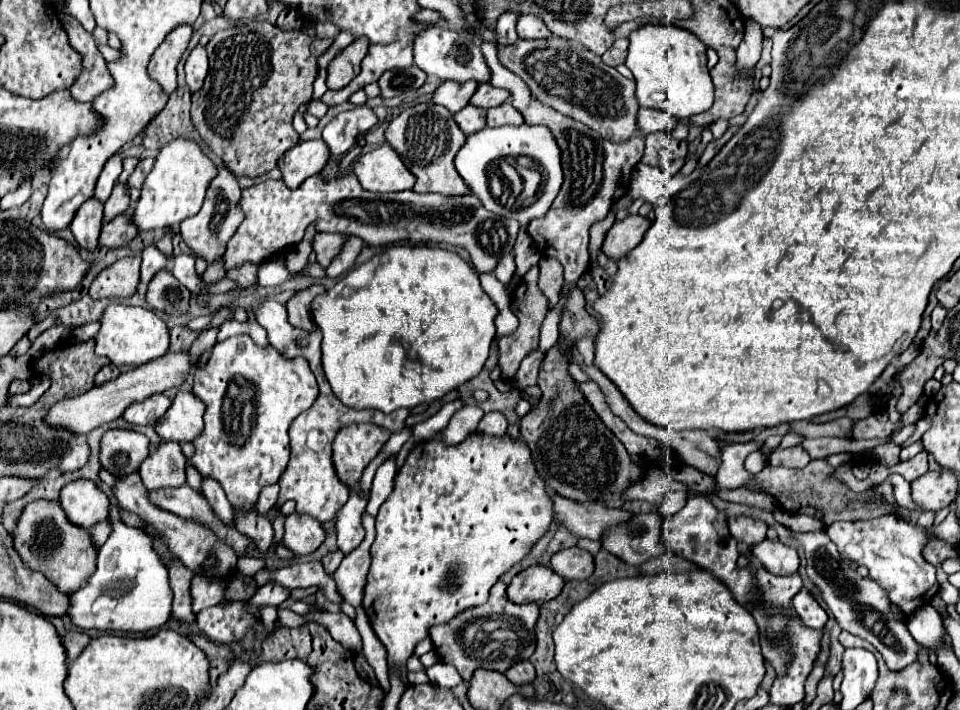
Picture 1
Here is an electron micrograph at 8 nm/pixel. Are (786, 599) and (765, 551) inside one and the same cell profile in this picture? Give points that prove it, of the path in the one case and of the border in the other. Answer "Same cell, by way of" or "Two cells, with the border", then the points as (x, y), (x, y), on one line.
Two cells, with the border (756, 564), (762, 565), (768, 572), (771, 572), (772, 574), (778, 576), (787, 576), (788, 574), (794, 574), (794, 572), (798, 571)

